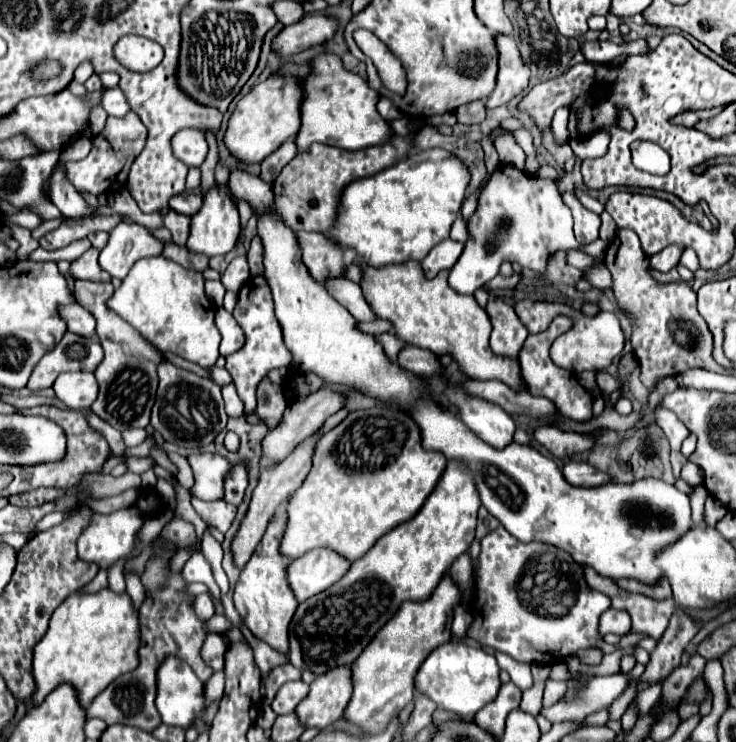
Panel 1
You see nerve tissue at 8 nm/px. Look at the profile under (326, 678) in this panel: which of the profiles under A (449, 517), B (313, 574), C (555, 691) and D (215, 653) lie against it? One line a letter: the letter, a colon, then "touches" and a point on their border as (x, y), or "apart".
A: touches (333, 667)
B: apart
C: apart
D: apart

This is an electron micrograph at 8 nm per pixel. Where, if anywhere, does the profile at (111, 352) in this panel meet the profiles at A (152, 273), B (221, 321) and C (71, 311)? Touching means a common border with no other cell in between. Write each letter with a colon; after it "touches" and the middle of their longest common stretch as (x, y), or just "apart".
A: touches (128, 322)
B: apart
C: touches (90, 313)

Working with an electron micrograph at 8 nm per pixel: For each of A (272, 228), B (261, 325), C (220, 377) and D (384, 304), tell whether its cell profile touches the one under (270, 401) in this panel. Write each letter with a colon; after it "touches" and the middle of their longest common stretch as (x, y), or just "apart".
A: touches (274, 383)
B: touches (256, 394)
C: apart
D: apart

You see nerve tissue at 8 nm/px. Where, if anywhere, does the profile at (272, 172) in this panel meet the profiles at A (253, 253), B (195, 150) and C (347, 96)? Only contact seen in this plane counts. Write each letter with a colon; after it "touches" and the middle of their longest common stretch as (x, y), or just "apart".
A: apart
B: apart
C: touches (296, 144)

